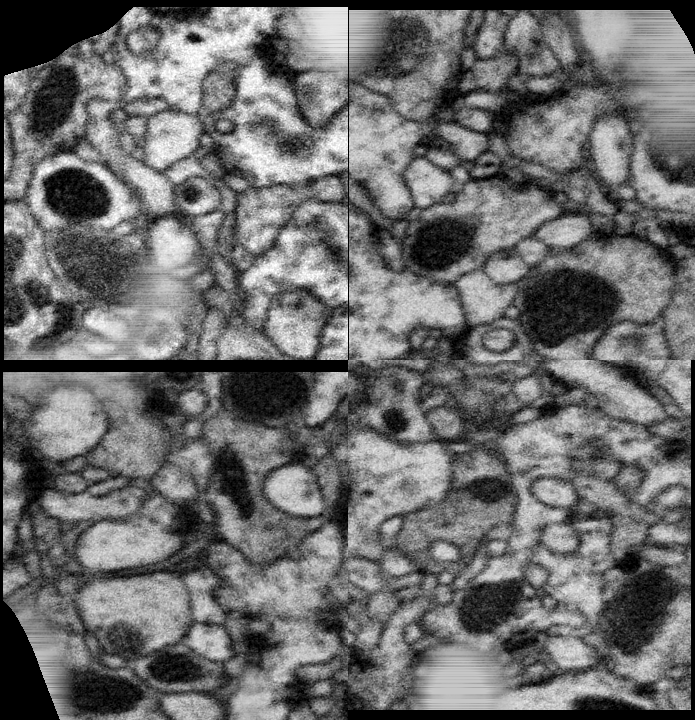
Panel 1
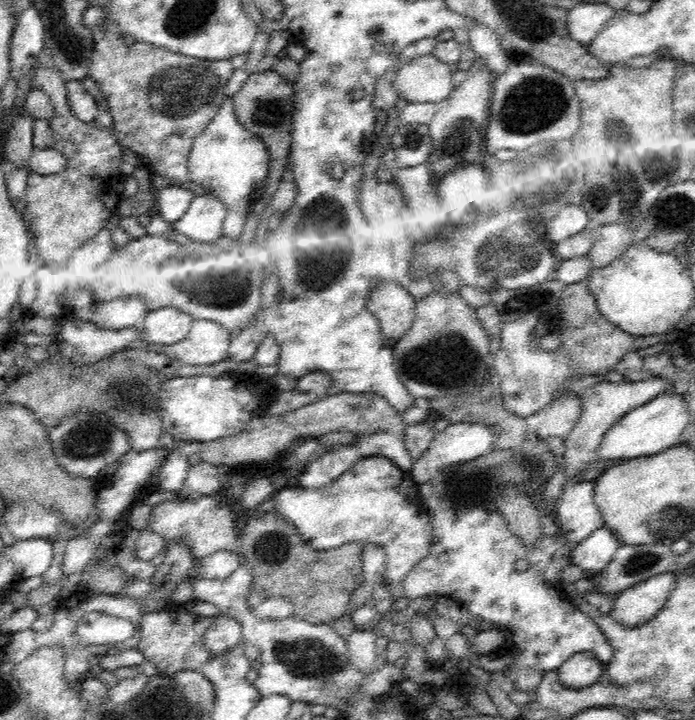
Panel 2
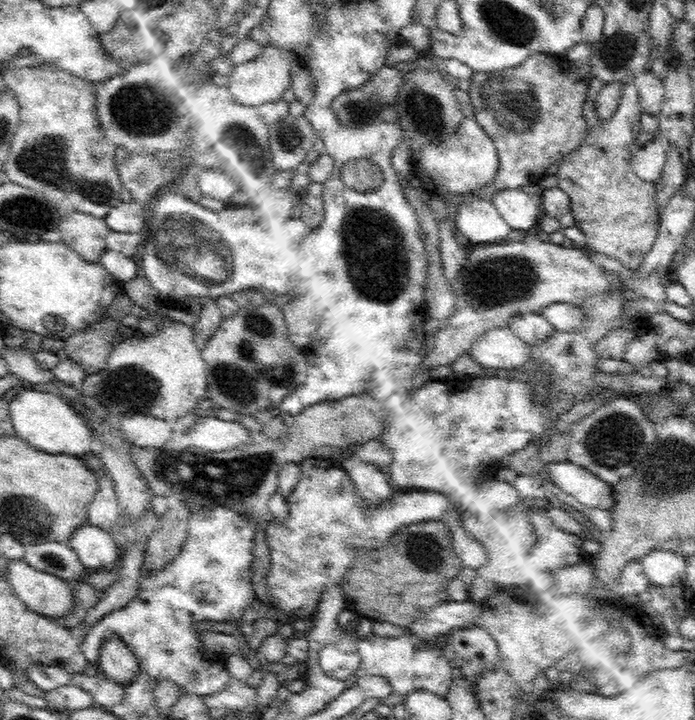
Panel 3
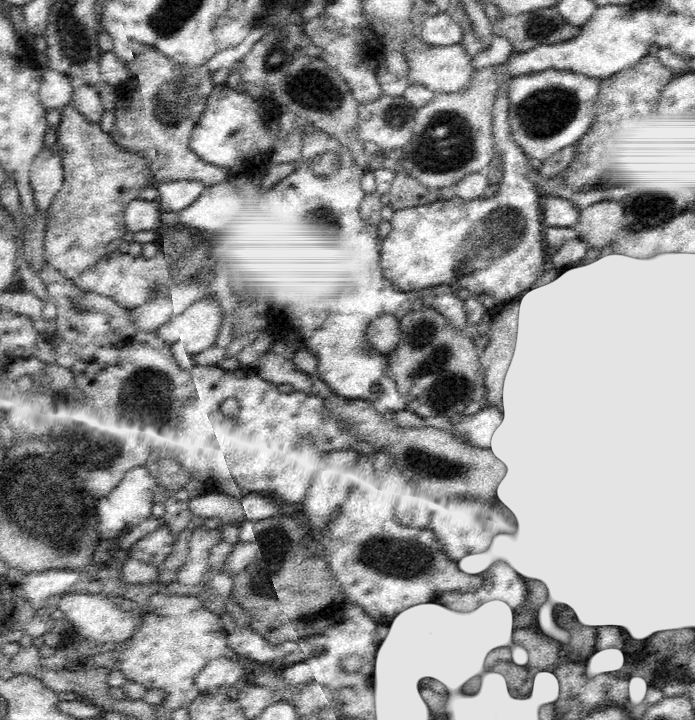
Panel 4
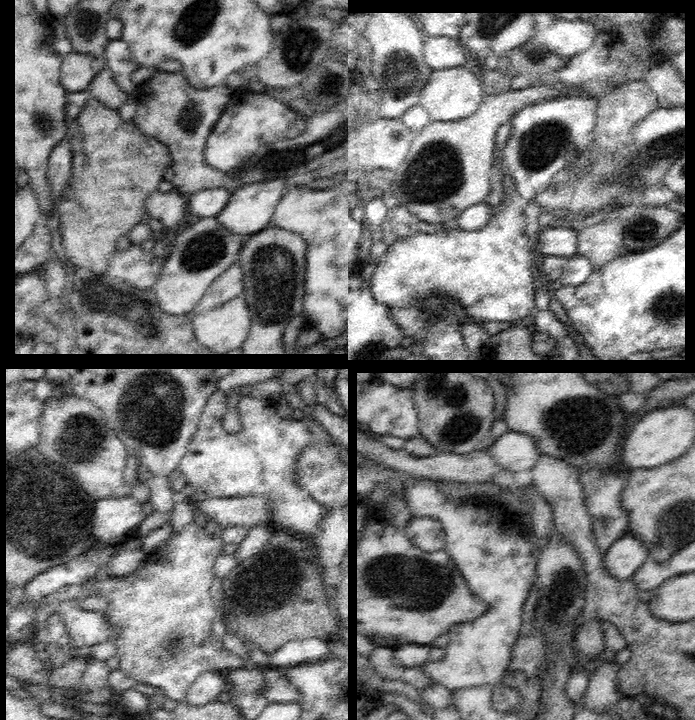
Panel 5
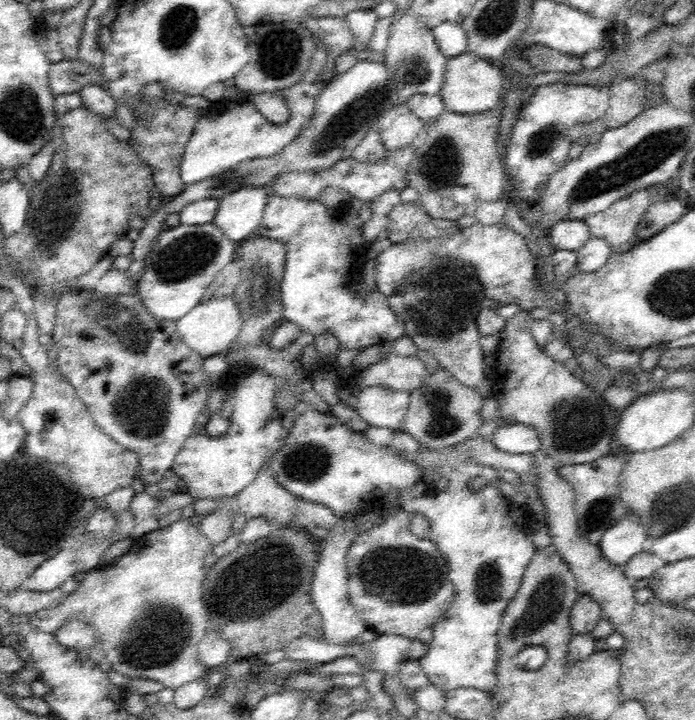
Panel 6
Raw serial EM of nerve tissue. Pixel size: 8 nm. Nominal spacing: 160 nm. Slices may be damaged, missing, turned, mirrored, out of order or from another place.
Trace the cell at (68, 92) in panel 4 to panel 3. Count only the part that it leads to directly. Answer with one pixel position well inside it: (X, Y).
(650, 89)

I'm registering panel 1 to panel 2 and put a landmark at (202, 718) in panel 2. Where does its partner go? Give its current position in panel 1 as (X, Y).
(620, 623)

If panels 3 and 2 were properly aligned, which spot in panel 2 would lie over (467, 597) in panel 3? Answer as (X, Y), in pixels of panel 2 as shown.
(230, 600)

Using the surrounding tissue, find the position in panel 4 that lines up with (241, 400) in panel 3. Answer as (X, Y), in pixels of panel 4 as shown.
(442, 392)

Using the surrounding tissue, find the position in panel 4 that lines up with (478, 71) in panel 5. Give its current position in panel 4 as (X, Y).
(481, 47)

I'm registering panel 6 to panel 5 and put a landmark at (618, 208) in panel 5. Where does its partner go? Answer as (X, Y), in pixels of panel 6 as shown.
(629, 196)

